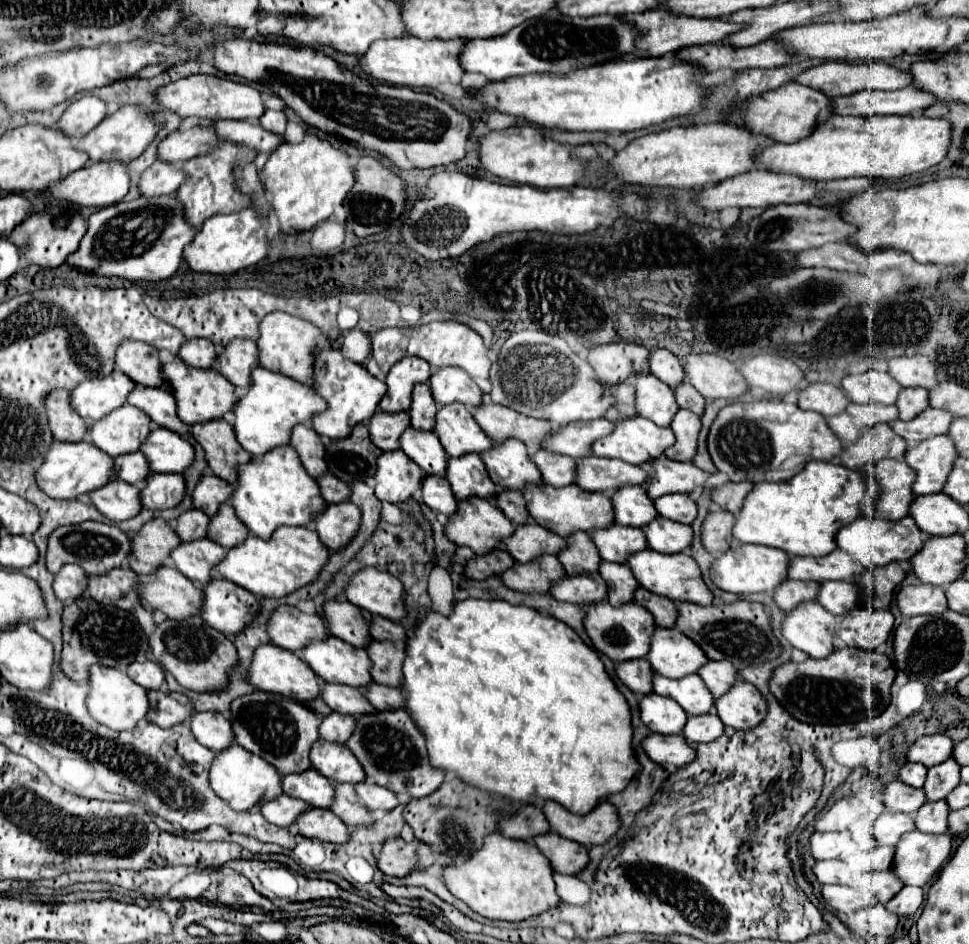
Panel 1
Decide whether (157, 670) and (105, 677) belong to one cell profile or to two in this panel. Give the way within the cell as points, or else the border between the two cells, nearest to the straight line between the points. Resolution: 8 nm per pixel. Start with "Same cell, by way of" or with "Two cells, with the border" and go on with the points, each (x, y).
Two cells, with the border (126, 671), (134, 682), (137, 682), (149, 691)

